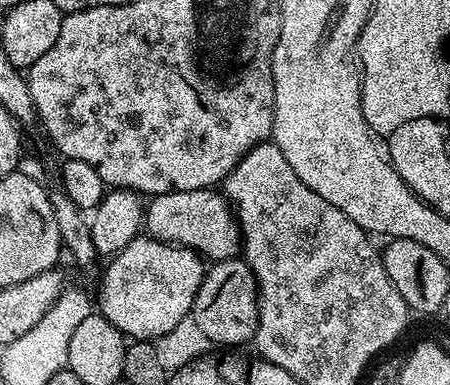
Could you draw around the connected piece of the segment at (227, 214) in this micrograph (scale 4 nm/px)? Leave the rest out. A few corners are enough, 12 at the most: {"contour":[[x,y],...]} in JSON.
{"contour":[[211,188],[152,197],[143,228],[209,262],[241,252],[241,225]]}

